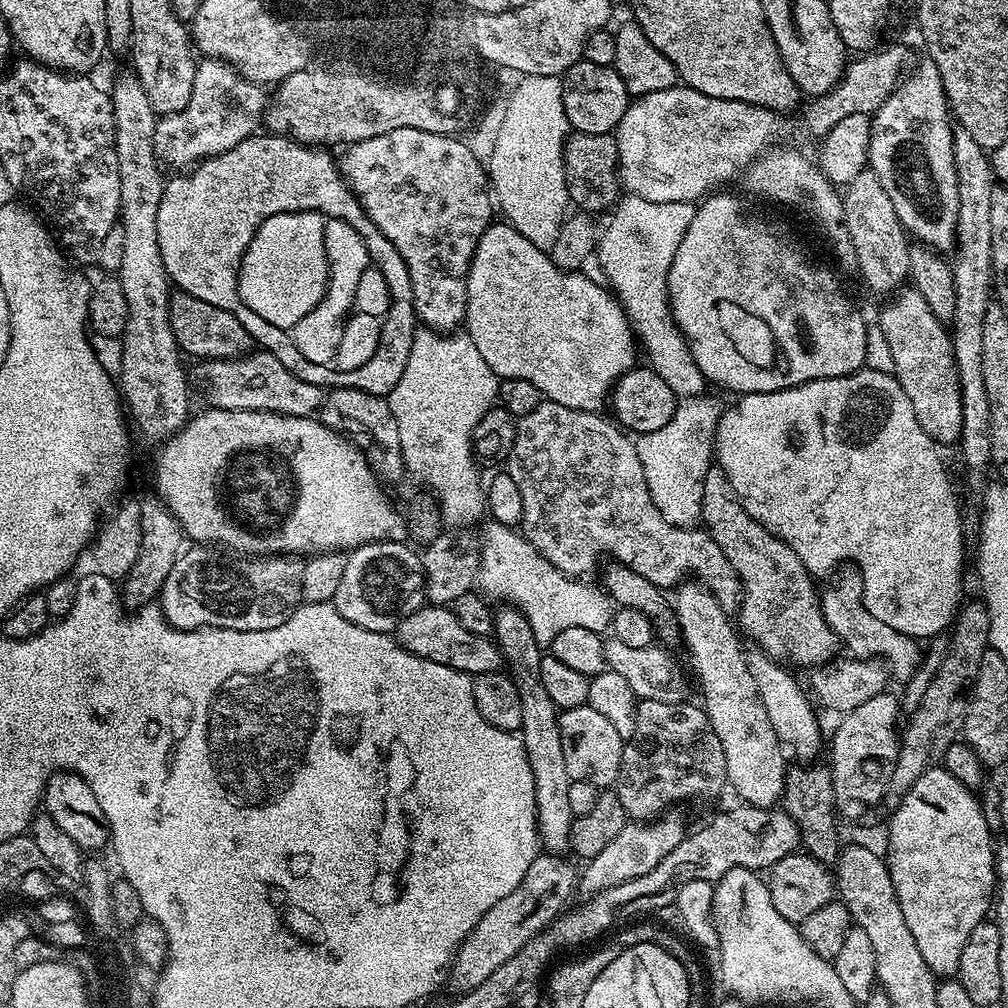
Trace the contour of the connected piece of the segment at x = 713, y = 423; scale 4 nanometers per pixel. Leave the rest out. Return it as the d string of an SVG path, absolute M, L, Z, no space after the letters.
M708 394L683 398L666 426L641 433L635 439L652 501L671 524L691 527L700 520L702 485L712 464L717 423L723 413L723 407Z

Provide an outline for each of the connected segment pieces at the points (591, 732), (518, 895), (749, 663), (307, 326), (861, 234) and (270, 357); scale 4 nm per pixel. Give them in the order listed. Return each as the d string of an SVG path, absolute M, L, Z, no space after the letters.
M588 703L563 709L557 718L559 737L562 742L563 759L571 781L590 782L590 786L608 790L620 777L625 741L622 734L598 710Z
M537 854L532 859L528 873L524 876L524 883L515 888L506 898L502 898L486 914L482 914L480 921L472 927L470 934L456 950L456 955L450 961L452 984L456 992L463 994L471 988L482 986L502 962L514 958L522 946L526 946L545 926L551 925L557 916L565 911L564 903L568 895L578 884L578 872L571 868L566 861L560 860L555 864L553 857L548 854Z
M749 649L745 653L745 662L750 675L756 682L756 689L758 689L758 694L761 695L762 704L764 704L772 729L776 732L779 741L785 744L790 752L792 750L802 759L799 761L813 761L820 750L822 732L814 712L815 707L807 693L804 694L800 690L800 686L793 676L778 666L779 663L773 657L760 649Z
M327 219L323 228L323 245L326 260L329 263L328 280L324 296L304 318L291 329L292 341L298 352L314 366L330 364L336 357L337 348L342 338L344 324L354 306L356 287L362 272L371 263L365 240L352 226L341 219Z
M870 170L862 171L843 189L844 229L856 255L855 267L860 267L860 276L876 292L895 293L909 283L910 238L890 202L890 194L882 190L882 182Z
M253 350L237 355L232 360L217 358L199 365L196 376L200 384L213 396L221 408L259 412L267 410L282 416L312 416L320 408L322 396L319 388L295 372L286 370L278 358L267 350Z

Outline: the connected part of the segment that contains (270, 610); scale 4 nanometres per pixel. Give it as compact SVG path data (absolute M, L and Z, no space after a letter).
M192 546L192 549L181 551L177 555L174 566L170 574L166 574L166 582L161 586L158 593L158 607L164 614L164 619L172 628L177 628L183 632L194 632L198 628L225 628L226 630L238 630L239 632L257 632L258 630L268 630L274 626L282 626L282 622L287 620L296 611L301 603L300 578L299 575L284 576L292 568L293 561L283 556L257 556L255 558L232 558L236 560L223 560L216 556L217 549L212 546Z

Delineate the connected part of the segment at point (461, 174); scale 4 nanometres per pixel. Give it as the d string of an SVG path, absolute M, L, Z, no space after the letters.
M413 128L390 130L381 136L349 143L345 148L348 149L345 150L344 157L339 157L338 160L340 175L344 183L351 188L352 193L359 198L361 206L370 218L370 222L374 222L374 226L378 226L378 230L382 230L382 234L386 234L386 238L390 238L390 242L394 242L394 250L398 250L398 254L402 254L402 262L406 262L406 270L410 274L412 301L416 307L419 323L425 329L441 334L455 333L459 329L456 327L461 327L464 324L464 311L468 305L468 267L472 265L472 256L476 253L476 247L482 238L482 234L494 220L494 216L492 216L494 200L490 195L490 183L485 165L479 157L471 152L463 139L452 134L439 136L433 132L414 130Z

